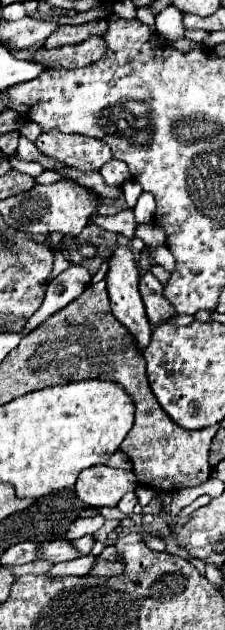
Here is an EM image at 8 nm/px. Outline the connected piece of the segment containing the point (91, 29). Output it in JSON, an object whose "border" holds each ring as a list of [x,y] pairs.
{"border":[[[106,19],[90,21],[90,23],[84,23],[84,25],[62,25],[56,33],[52,33],[46,39],[44,49],[56,49],[56,47],[64,47],[64,45],[78,45],[92,35],[104,35],[104,31],[108,31],[108,21]]]}

